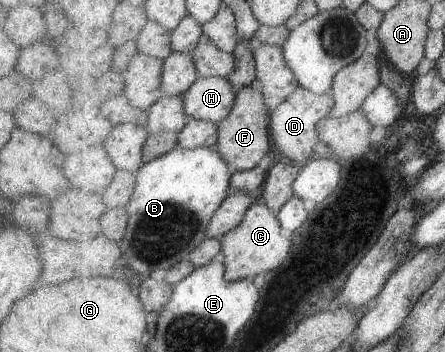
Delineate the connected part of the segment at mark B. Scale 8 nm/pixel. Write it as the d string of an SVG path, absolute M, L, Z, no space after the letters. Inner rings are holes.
M192 118L187 127L179 132L179 147L171 153L162 155L147 163L137 175L137 187L129 207L129 231L125 233L125 255L121 263L127 263L137 273L145 277L157 269L170 270L182 261L189 260L195 251L207 239L207 229L215 212L232 191L232 170L229 163L215 150L219 141L219 125L213 121Z

